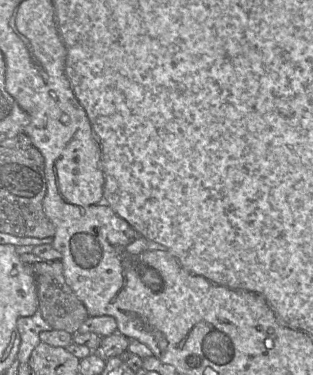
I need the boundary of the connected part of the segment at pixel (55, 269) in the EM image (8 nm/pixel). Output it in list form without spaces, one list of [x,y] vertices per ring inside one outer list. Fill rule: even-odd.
[[[32,253],[20,255],[20,260],[33,272],[36,281],[39,311],[43,319],[53,329],[64,330],[71,335],[79,333],[80,326],[89,315],[85,305],[67,284],[62,262],[60,260],[45,260]]]

